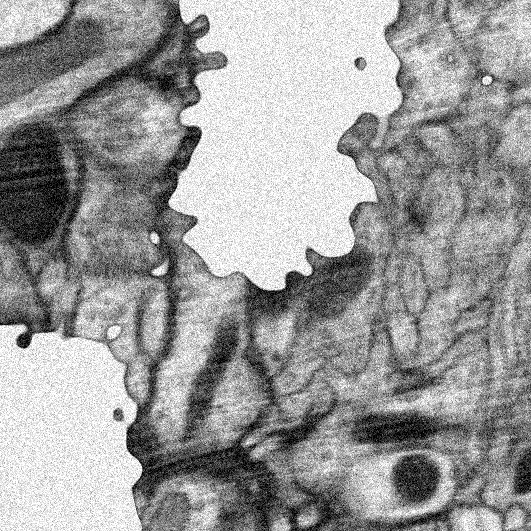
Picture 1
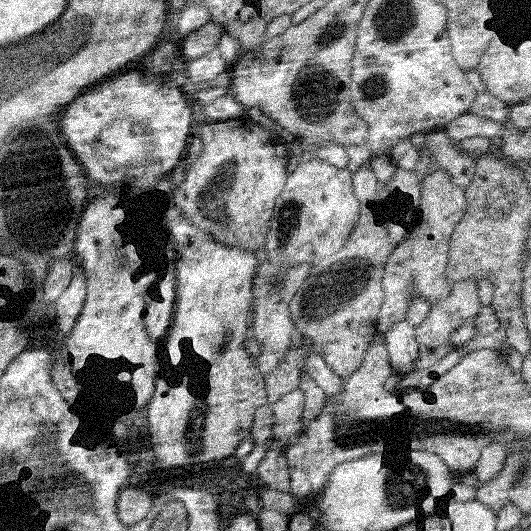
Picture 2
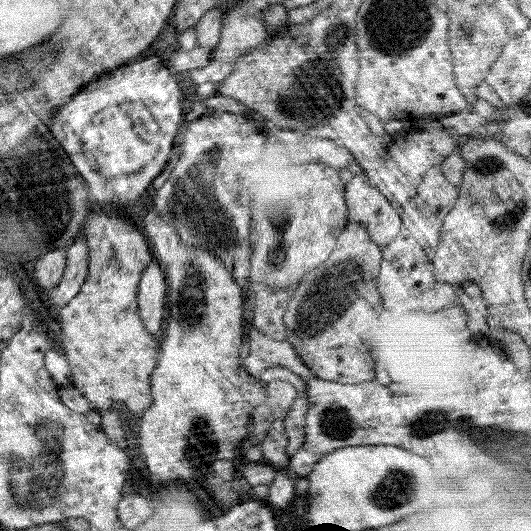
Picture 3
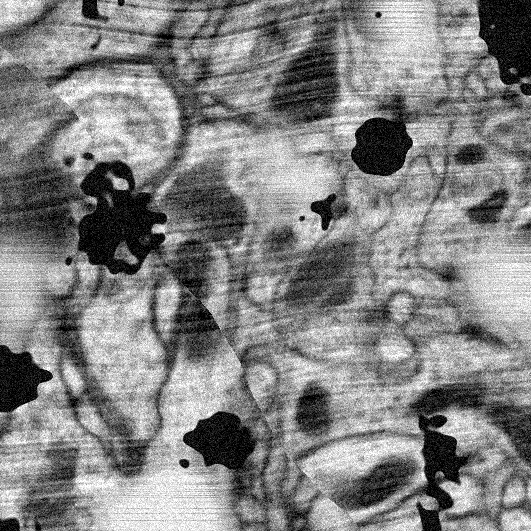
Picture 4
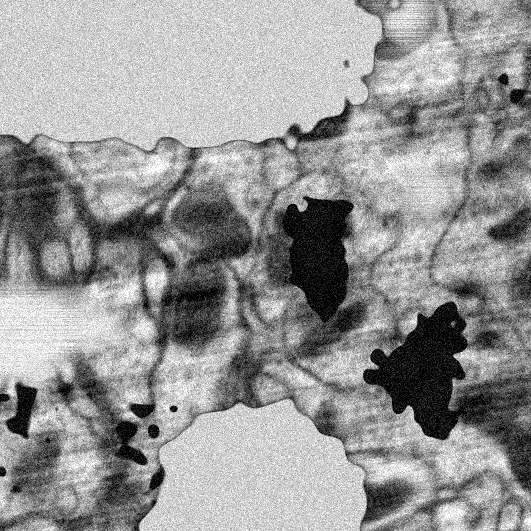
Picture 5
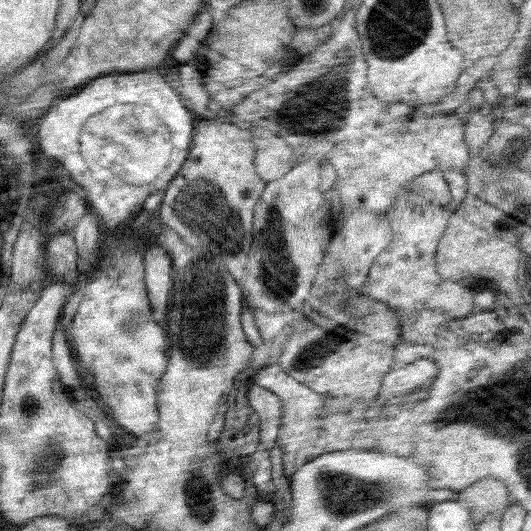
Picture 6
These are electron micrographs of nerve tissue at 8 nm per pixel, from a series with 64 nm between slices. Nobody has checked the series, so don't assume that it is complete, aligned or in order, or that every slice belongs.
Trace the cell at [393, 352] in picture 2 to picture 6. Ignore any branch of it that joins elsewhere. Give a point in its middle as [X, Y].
[407, 380]

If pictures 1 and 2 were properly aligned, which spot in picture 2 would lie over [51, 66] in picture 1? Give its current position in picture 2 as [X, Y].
[50, 58]

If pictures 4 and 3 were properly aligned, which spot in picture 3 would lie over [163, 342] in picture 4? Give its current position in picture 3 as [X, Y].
[150, 329]

